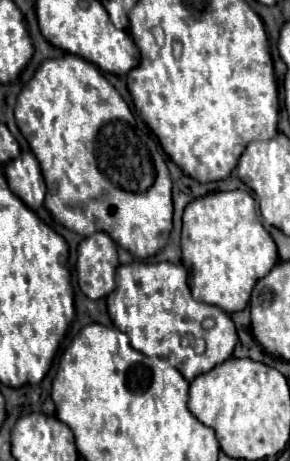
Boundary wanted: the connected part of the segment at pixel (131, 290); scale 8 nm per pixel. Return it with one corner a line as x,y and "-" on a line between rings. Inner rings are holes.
160,262
160,264
118,266
116,290
108,294
106,304
114,326
120,330
118,352
114,360
118,372
146,372
146,367
150,372
150,358
163,356
162,360
166,360
168,364
170,360
172,362
170,366
176,366
176,370
180,370
182,376
188,382
192,382
198,374
204,374
212,370
212,366
228,360
234,352
234,346
238,344
236,326
230,320
230,316
218,306
204,304
192,298
190,286
188,286
188,270
182,268
180,264
-
204,318
214,318
216,326
212,330
204,330
202,328
-
188,332
206,340
204,354
188,352
188,348
182,348
182,338

